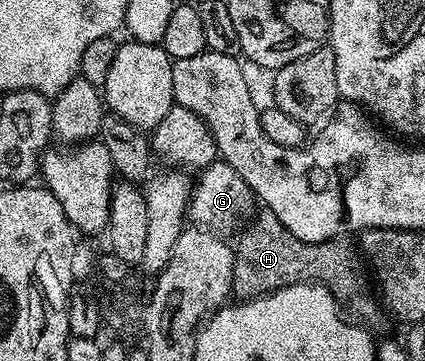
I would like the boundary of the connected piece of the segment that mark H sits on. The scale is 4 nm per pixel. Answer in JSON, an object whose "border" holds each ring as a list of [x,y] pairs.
{"border":[[[266,208],[256,213],[241,235],[243,236],[239,242],[236,241],[234,247],[235,269],[232,270],[232,295],[236,299],[257,299],[277,292],[287,285],[312,283],[318,280],[324,283],[338,302],[345,303],[346,300],[355,315],[376,314],[378,301],[375,296],[373,301],[373,296],[369,293],[371,280],[367,275],[366,265],[360,255],[349,260],[349,248],[345,242],[337,240],[325,240],[321,243],[303,242],[285,228],[273,211]]]}

